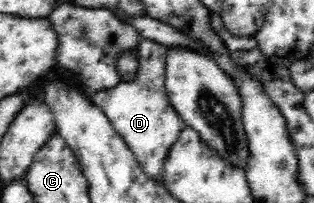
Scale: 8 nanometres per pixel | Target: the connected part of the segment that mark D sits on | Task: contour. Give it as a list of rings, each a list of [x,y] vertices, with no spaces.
[[[142,38],[139,42],[139,72],[131,82],[120,82],[118,85],[89,93],[92,104],[100,107],[110,120],[112,127],[122,137],[126,145],[136,156],[145,174],[162,184],[162,163],[168,153],[168,147],[178,139],[180,132],[187,126],[178,117],[174,106],[169,102],[165,91],[165,57],[169,49],[153,40]]]

